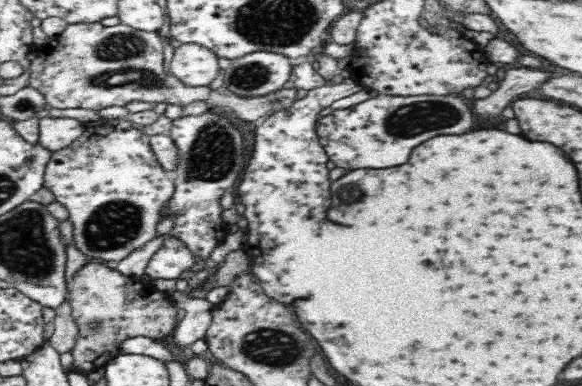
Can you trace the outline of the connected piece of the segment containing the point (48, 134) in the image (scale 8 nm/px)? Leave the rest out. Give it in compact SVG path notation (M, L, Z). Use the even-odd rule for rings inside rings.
M68 117L40 118L38 144L53 153L64 149L84 133L85 125L84 122Z

